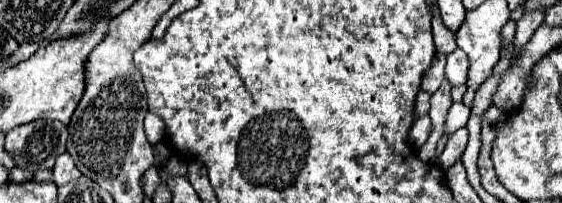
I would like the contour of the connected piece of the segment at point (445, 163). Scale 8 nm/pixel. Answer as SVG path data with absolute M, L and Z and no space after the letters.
M458 129L450 139L444 148L444 151L438 156L438 164L443 170L447 170L452 167L464 153L466 149L466 141L468 141L468 131L466 129Z

